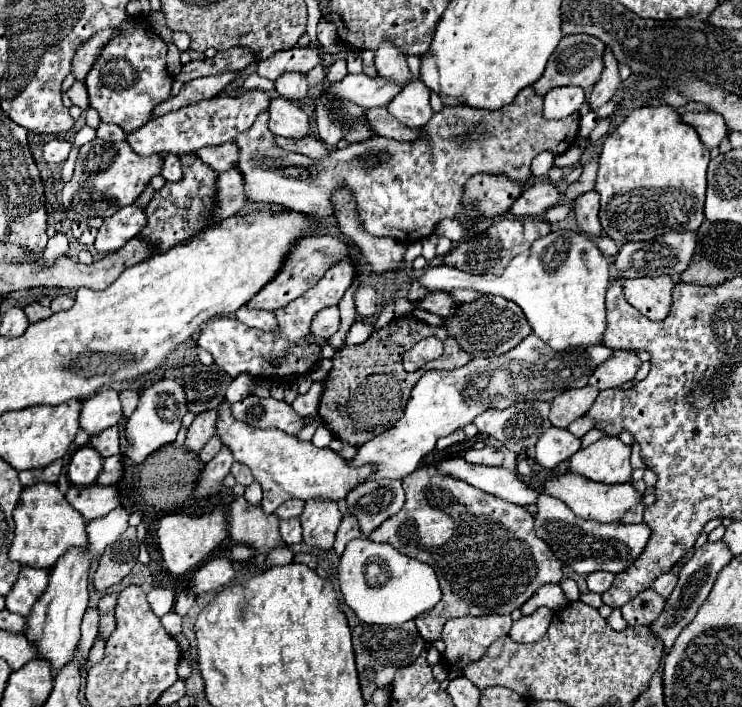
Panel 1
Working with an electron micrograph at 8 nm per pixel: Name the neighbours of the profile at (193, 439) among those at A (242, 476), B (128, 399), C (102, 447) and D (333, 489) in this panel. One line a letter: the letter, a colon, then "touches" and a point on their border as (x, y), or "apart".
A: apart
B: apart
C: apart
D: touches (216, 421)

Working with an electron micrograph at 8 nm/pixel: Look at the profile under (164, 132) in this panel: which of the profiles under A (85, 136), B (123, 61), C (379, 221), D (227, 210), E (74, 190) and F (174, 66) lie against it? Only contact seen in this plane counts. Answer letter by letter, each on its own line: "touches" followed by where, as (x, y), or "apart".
A: apart
B: touches (138, 128)
C: touches (251, 126)
D: apart
E: touches (138, 153)
F: apart

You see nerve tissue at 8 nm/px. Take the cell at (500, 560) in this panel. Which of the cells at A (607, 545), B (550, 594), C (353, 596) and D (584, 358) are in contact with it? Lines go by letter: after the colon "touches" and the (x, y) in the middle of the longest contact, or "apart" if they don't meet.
A: touches (545, 542)
B: touches (537, 591)
C: touches (418, 560)
D: touches (410, 473)

